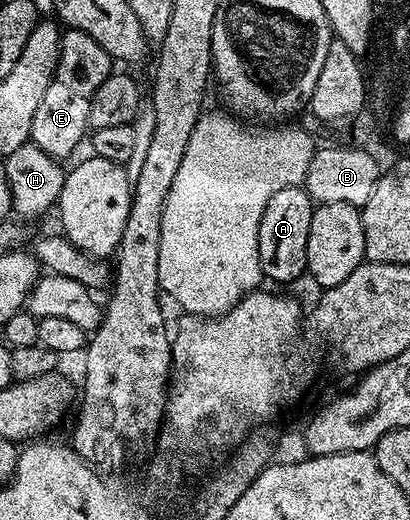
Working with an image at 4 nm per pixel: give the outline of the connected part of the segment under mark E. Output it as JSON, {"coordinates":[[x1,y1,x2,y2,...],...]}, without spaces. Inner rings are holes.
{"coordinates":[[74,29,62,32,59,41,59,60,53,81,49,81,49,89,45,89,45,97,41,97,41,105,37,105,37,113,33,113,33,125,31,126,30,142,37,144,45,153,49,153,54,159,67,161,67,158,79,147,79,142,84,142,89,131,89,105,93,101,93,93,102,83,113,74,113,60,89,33,81,33]]}

